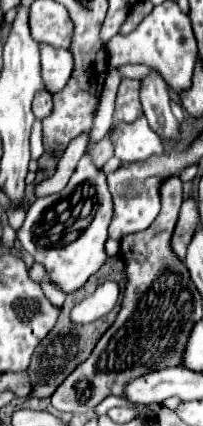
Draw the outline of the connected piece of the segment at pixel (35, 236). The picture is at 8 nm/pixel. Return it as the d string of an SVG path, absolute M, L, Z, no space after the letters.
M84 154L62 192L38 198L26 210L26 220L16 236L22 248L32 254L36 262L44 264L54 284L58 284L64 292L74 292L82 288L86 280L106 262L106 240L112 218L114 202L106 184L106 176L90 160L90 154Z

